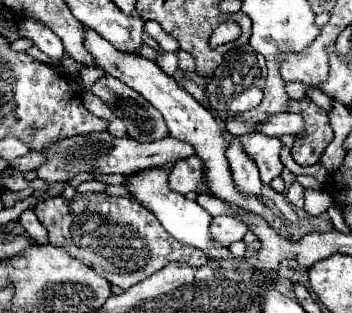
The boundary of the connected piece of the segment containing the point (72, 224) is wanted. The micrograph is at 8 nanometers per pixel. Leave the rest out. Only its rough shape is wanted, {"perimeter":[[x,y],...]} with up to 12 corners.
{"perimeter":[[107,193],[35,213],[51,245],[129,289],[201,267],[151,211]]}

